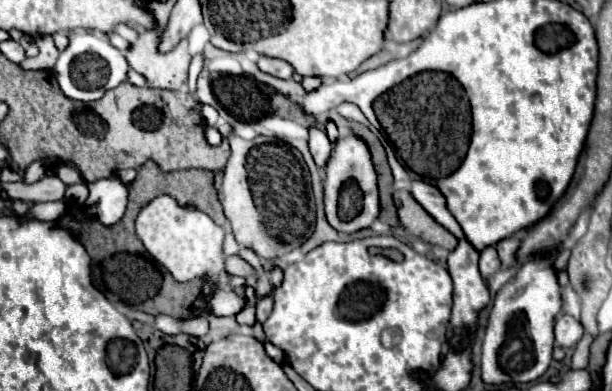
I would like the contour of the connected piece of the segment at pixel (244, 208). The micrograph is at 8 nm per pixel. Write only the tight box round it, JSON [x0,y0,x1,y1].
[215,136,315,260]

